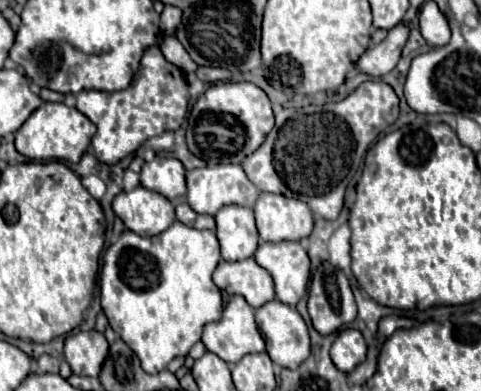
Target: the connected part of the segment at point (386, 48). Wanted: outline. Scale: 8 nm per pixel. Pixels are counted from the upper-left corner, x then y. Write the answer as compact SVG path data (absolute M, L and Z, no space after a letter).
M404 21L398 23L396 27L392 27L388 31L388 37L382 43L370 47L358 59L356 67L360 71L372 75L372 77L380 77L380 75L390 73L396 67L398 59L402 57L402 49L404 49L404 45L408 41L408 35L410 35L410 25L404 23Z

